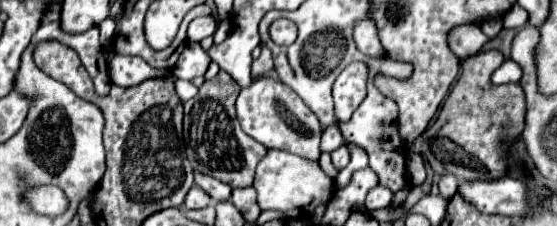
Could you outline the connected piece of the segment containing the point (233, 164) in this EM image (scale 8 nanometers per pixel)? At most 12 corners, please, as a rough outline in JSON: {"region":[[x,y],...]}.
{"region":[[218,71],[184,103],[194,171],[252,185],[268,151],[238,125],[240,85]]}

